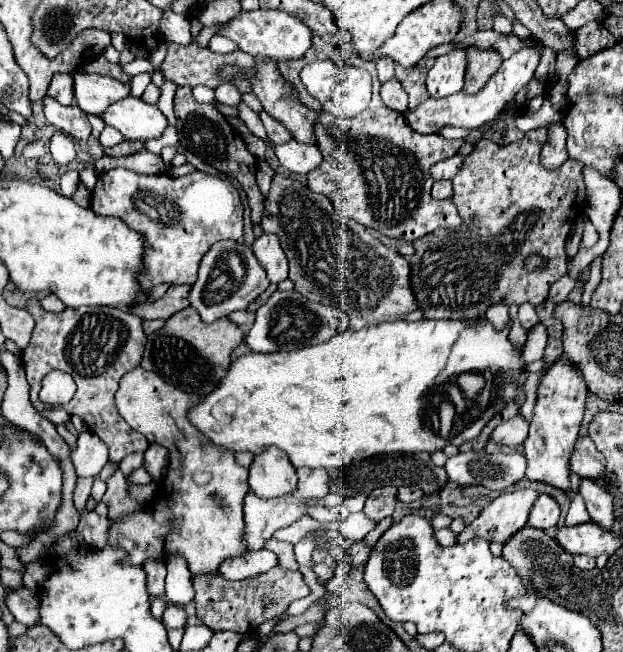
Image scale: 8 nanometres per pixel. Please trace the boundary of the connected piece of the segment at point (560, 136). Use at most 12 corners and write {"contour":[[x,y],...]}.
{"contour":[[548,126],[548,144],[542,148],[542,166],[556,170],[568,160],[566,130]]}

